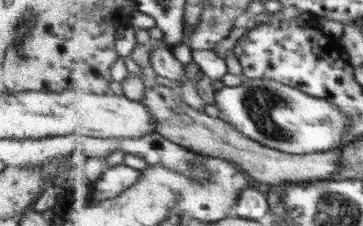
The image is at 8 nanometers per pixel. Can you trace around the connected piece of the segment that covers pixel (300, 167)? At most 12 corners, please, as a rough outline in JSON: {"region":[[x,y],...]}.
{"region":[[146,89],[157,132],[202,155],[236,163],[269,185],[342,171],[342,149],[282,152],[184,102]]}

